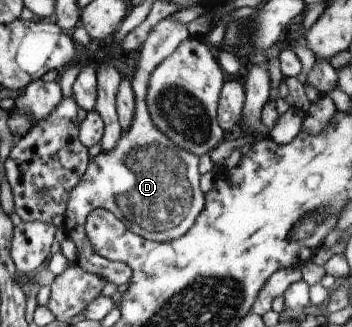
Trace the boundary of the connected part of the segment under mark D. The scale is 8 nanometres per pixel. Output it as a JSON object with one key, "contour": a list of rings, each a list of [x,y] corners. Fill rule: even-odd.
{"contour":[[[170,16],[161,19],[151,29],[147,41],[140,48],[139,62],[134,67],[131,80],[135,94],[135,115],[131,127],[122,131],[117,145],[109,153],[101,151],[90,159],[85,175],[75,184],[68,199],[62,228],[77,247],[76,265],[113,285],[131,282],[133,271],[127,263],[105,259],[94,251],[85,232],[86,217],[90,212],[105,208],[114,213],[129,231],[143,239],[165,242],[185,235],[203,211],[205,198],[199,187],[201,157],[177,147],[165,133],[161,133],[161,129],[155,127],[145,99],[149,77],[157,64],[169,57],[188,36],[187,24],[179,23]]]}

